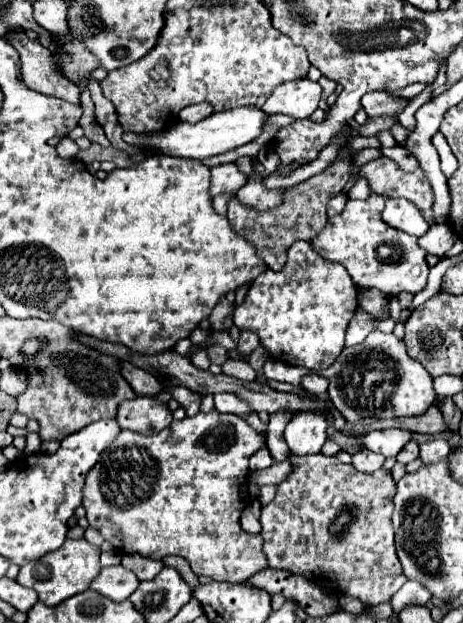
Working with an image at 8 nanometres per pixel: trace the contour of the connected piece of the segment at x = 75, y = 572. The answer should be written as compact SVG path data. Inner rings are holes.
M85 538L79 540L65 540L65 544L61 548L57 548L55 552L49 552L47 556L41 556L39 560L33 560L25 566L21 566L17 582L21 586L33 588L39 594L39 600L47 606L57 606L59 602L83 592L89 588L91 580L99 574L101 570L101 548L95 544L89 544Z

